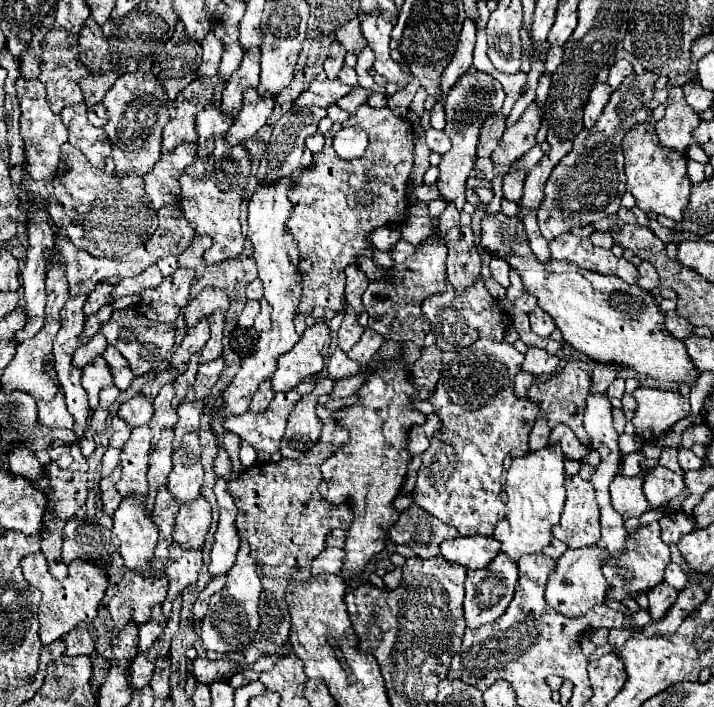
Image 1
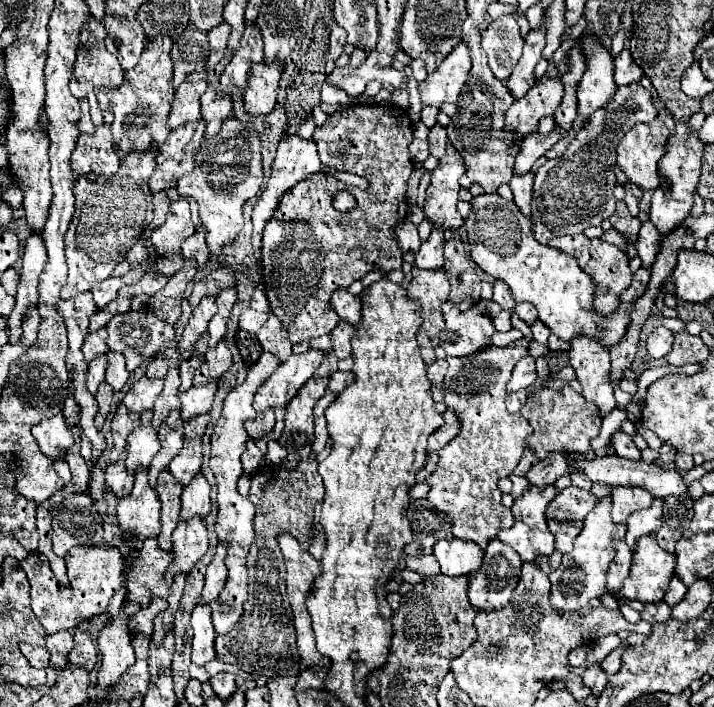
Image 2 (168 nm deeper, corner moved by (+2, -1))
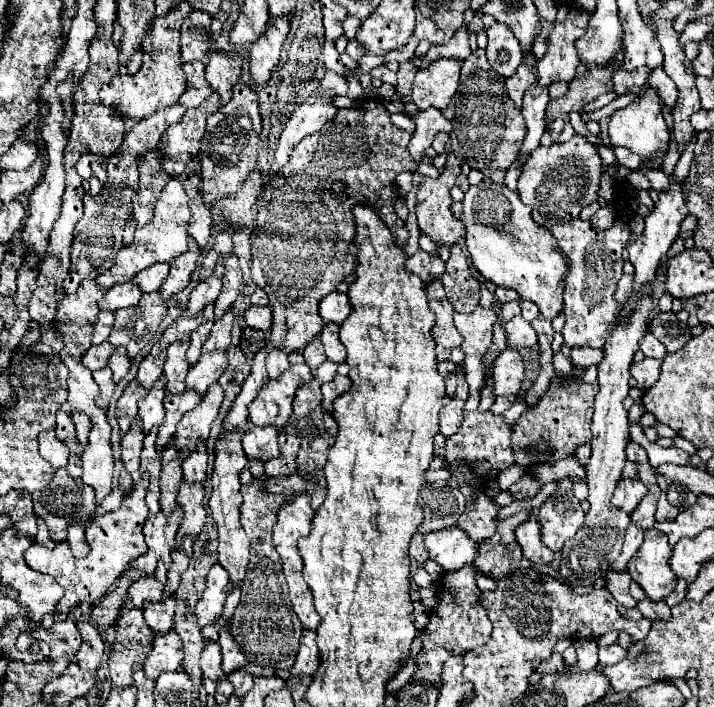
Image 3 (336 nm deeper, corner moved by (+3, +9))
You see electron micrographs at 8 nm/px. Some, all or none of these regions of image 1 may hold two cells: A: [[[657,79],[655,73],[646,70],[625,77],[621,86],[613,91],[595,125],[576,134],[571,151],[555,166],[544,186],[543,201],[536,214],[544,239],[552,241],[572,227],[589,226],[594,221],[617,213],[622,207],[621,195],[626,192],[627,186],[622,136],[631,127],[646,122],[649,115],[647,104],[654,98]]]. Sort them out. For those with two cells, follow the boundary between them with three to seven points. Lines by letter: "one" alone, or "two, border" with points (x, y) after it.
A: one

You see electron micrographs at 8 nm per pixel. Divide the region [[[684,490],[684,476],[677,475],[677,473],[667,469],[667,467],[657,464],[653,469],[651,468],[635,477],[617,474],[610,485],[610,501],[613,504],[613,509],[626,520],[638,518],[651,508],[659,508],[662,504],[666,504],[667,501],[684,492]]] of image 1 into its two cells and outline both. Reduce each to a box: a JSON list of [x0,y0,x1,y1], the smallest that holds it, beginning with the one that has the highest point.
[[644,464,684,508],[611,473,652,520]]

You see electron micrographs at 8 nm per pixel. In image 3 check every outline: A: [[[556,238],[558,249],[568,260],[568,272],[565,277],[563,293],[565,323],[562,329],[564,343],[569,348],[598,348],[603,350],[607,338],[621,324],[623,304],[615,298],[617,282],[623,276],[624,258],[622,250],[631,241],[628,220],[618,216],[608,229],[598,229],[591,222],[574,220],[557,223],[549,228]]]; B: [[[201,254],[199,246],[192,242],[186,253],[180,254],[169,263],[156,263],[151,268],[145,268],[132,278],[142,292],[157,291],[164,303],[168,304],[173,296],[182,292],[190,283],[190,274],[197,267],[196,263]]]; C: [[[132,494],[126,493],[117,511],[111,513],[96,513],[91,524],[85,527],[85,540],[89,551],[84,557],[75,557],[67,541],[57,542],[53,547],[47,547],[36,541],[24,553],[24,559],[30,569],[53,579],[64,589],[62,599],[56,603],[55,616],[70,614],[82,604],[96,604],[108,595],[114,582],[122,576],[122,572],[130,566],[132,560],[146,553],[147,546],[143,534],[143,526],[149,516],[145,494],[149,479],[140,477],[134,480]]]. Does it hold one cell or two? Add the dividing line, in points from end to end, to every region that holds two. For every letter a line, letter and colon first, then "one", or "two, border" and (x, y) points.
A: one
B: two, border (169, 263), (167, 276), (159, 285), (158, 290)
C: one

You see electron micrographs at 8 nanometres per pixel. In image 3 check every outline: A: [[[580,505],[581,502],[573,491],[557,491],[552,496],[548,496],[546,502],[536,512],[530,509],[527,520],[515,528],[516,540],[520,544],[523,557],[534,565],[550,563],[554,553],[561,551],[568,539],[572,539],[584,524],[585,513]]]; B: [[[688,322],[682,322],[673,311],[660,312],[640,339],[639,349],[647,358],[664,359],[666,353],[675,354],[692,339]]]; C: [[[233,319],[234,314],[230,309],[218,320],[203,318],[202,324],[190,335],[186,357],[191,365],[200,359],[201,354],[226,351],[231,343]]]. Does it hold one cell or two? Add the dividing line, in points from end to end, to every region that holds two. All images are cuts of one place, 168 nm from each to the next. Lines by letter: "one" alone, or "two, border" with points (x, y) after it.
A: two, border (535, 512), (535, 519), (541, 528), (541, 541), (553, 553)
B: two, border (648, 329), (659, 339), (667, 352)
C: two, border (215, 320), (211, 325), (207, 338), (202, 344), (201, 353)

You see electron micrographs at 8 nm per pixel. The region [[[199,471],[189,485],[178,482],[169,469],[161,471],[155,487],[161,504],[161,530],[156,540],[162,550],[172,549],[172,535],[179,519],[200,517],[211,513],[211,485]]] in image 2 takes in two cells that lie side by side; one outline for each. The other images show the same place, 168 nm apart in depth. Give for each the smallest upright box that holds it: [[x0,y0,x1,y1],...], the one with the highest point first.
[[155,469,184,550],[180,471,211,520]]

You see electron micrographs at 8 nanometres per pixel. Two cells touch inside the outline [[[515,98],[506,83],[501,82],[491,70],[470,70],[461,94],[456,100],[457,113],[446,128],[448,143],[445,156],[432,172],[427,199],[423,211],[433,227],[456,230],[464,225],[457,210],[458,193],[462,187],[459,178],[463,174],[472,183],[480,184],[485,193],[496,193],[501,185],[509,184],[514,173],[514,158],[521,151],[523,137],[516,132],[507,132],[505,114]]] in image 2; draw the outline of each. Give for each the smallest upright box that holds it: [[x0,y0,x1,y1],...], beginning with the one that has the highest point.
[[446,70,523,193],[423,143,465,230]]

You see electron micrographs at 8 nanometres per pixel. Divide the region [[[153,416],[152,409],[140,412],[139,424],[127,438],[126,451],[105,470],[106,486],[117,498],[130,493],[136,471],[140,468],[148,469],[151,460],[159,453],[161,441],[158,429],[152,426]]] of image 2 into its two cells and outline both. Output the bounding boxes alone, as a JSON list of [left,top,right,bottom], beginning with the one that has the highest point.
[[126,409,161,474],[105,451,134,498]]

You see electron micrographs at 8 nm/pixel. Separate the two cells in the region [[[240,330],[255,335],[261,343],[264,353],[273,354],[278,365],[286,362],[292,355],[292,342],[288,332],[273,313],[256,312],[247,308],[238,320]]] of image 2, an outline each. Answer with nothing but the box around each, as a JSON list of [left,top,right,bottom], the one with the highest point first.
[[238,307,268,335],[256,313,292,365]]

